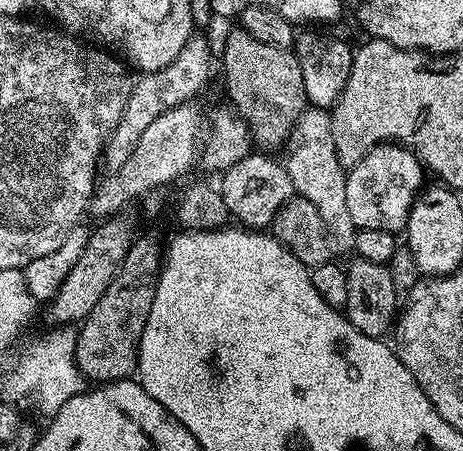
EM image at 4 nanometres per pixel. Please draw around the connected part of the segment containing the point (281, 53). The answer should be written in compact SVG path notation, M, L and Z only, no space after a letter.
M235 28L226 38L222 46L222 78L226 81L226 94L229 105L235 114L250 127L250 137L255 147L266 152L285 147L294 124L302 117L308 103L304 92L304 76L300 76L300 60L296 60L293 49L272 48L272 44L264 44L256 40L249 32Z

